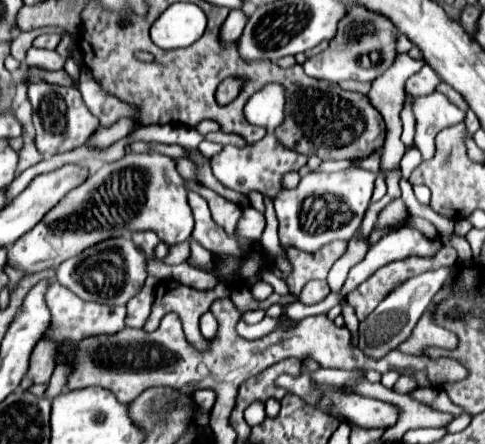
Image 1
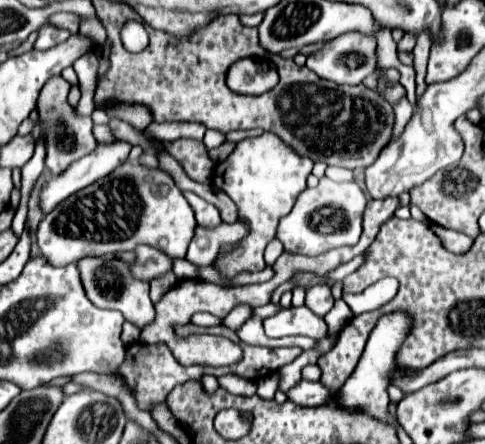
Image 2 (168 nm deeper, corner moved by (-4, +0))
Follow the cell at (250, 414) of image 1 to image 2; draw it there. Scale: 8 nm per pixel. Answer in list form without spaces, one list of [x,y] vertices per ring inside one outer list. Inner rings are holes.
[[[270,375],[270,377],[264,377],[258,381],[258,395],[262,399],[274,399],[274,393],[276,393],[276,375]]]

